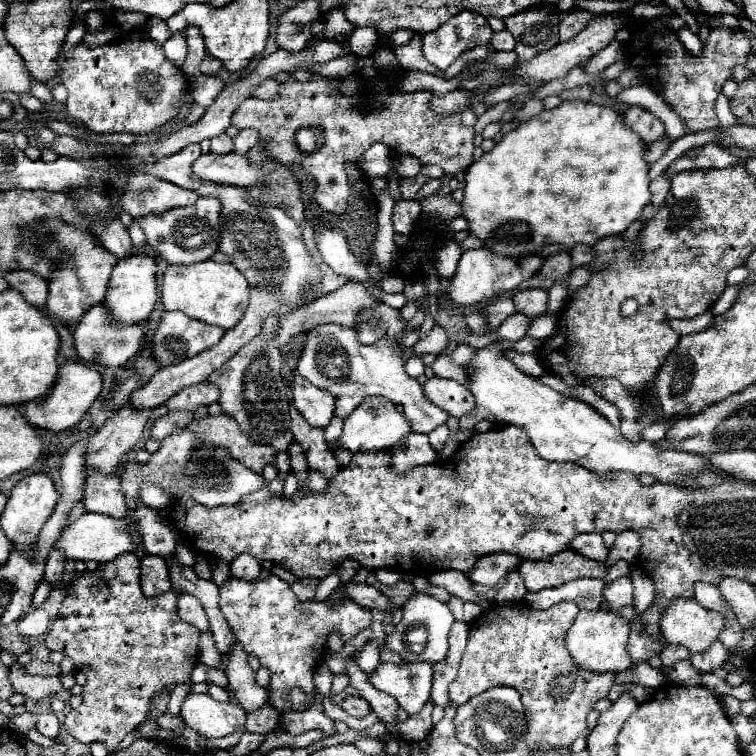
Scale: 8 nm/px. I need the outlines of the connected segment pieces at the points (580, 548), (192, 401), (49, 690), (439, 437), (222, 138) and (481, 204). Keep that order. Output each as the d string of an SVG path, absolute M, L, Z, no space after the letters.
M582 534L582 536L576 536L568 548L574 548L576 552L582 552L582 556L590 556L592 560L598 560L598 562L606 562L606 556L608 556L608 548L602 540L600 534Z
M202 382L202 384L196 384L196 386L188 386L184 390L180 390L178 394L174 394L166 406L168 410L190 410L190 412L196 412L200 406L204 404L212 404L220 398L220 390L216 384L212 382Z
M20 664L10 666L10 684L12 684L14 692L18 692L26 700L34 700L34 702L48 700L48 698L56 696L62 688L58 676L34 676L34 674L28 674L24 670L24 666L20 666Z
M446 428L446 430L432 430L432 432L428 434L428 438L430 438L432 448L434 448L436 452L440 452L442 446L444 446L444 442L446 442L446 438L448 438L448 428Z
M220 134L220 136L212 138L212 152L214 154L228 154L228 152L232 152L232 148L234 148L234 142L228 134Z
M564 100L560 106L556 106L552 110L542 110L532 120L522 122L516 130L508 132L490 152L484 152L482 158L468 168L466 178L464 178L466 186L464 186L464 200L462 200L464 218L470 222L470 232L484 240L484 248L488 248L496 254L508 254L508 256L538 254L544 244L564 244L566 248L572 248L574 244L582 242L582 244L592 246L600 238L622 234L630 226L630 222L640 216L642 208L648 204L652 194L650 194L650 188L648 188L648 184L650 184L650 178L648 178L650 164L646 162L646 152L648 152L646 142L626 126L624 114L620 110L616 110L612 106L582 102L582 100L574 100L574 102Z

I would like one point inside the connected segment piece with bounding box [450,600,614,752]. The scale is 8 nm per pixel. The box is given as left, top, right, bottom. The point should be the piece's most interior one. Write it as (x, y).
(511, 645)

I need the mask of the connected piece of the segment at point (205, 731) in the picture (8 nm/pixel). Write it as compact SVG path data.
M188 692L182 706L180 718L196 730L200 736L218 738L228 736L246 724L246 712L232 702L216 702L210 694Z

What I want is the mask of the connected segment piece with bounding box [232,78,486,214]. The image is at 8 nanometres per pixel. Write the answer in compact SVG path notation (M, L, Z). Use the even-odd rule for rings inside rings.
M320 78L320 80L312 80L312 82L286 82L282 84L282 98L274 100L274 102L262 102L260 98L246 98L234 112L234 126L238 130L244 128L254 128L260 132L260 142L266 146L266 152L272 154L272 158L276 158L278 162L292 166L302 164L306 168L306 172L310 172L314 176L314 180L318 182L318 204L322 210L328 210L332 214L342 214L348 206L348 196L350 196L350 186L348 186L348 178L344 172L344 162L356 162L374 142L382 142L388 148L392 148L396 154L410 154L414 158L418 158L422 164L438 164L442 166L442 170L446 174L458 174L462 170L466 170L472 164L472 152L474 152L474 124L478 120L478 116L482 116L486 112L486 106L482 104L482 100L474 102L472 106L468 106L466 110L462 110L460 114L454 116L436 116L430 110L430 96L432 92L412 92L412 94L404 94L398 90L398 84L390 84L390 80L374 80L370 86L374 90L380 88L380 94L368 94L368 90L360 90L360 98L344 98L340 94L340 90L330 92L326 88L328 78ZM300 128L318 128L326 134L326 142L322 144L320 150L312 152L312 154L302 154L296 146L294 134Z

